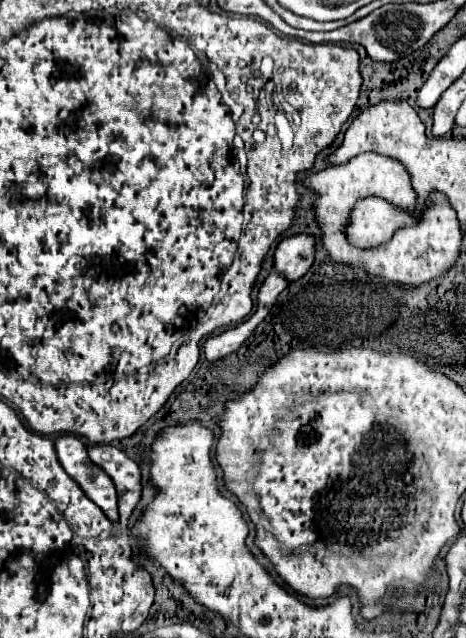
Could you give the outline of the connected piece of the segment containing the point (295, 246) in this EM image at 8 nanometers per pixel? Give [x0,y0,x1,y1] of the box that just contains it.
[273,234,313,282]

